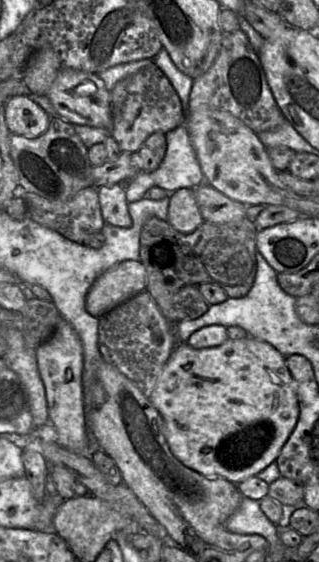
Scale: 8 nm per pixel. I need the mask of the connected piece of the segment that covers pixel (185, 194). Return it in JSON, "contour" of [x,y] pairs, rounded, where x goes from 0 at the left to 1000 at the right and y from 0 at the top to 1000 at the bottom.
{"contour":[[[567,335],[530,349],[524,395],[574,416],[608,413],[639,393],[602,335]]]}

